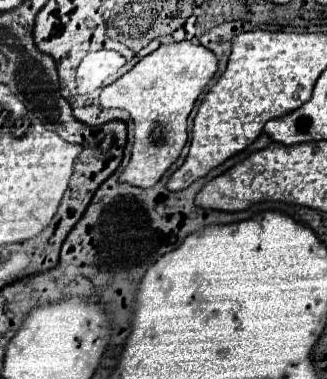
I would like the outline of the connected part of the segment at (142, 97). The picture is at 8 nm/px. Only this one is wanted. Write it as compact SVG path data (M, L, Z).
M171 42L171 44L161 44L155 52L151 52L139 64L135 64L125 76L121 76L119 80L101 90L99 100L103 108L127 110L131 120L135 122L135 142L133 142L131 162L119 176L119 182L127 182L139 188L151 188L157 184L157 180L179 158L183 146L187 144L187 118L195 106L197 96L201 94L205 84L213 78L215 70L217 70L217 58L209 48L193 42Z

